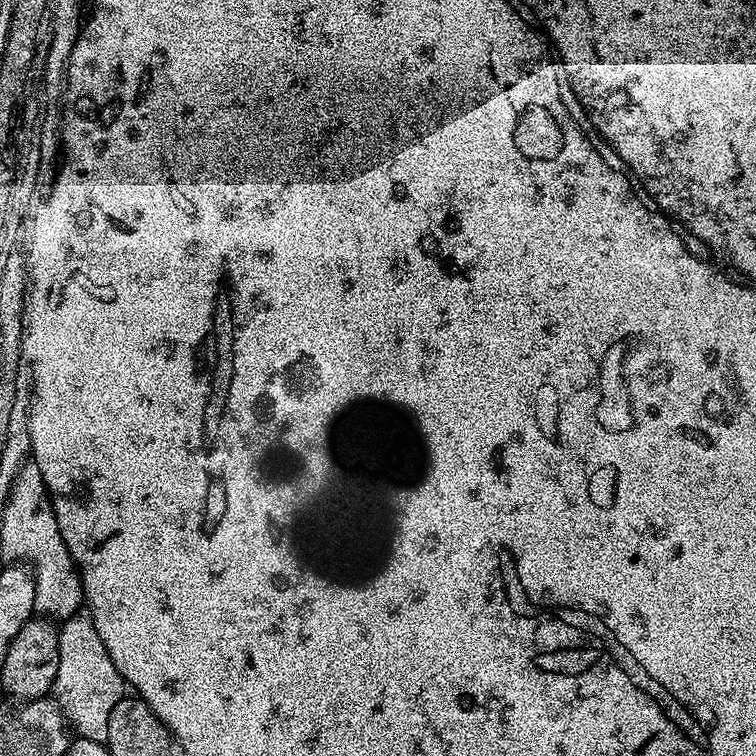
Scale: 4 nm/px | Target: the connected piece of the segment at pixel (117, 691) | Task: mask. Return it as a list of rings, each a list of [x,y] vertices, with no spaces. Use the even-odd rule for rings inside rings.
[[[81,608],[75,612],[68,620],[63,621],[59,627],[59,662],[58,674],[55,675],[53,684],[53,695],[65,712],[65,717],[69,723],[75,727],[83,739],[105,743],[109,734],[110,713],[114,710],[117,702],[123,699],[126,692],[126,685],[121,674],[117,670],[114,662],[110,659],[110,654],[106,651],[106,646],[102,643],[102,638],[98,635],[98,630],[94,627],[92,613]]]

